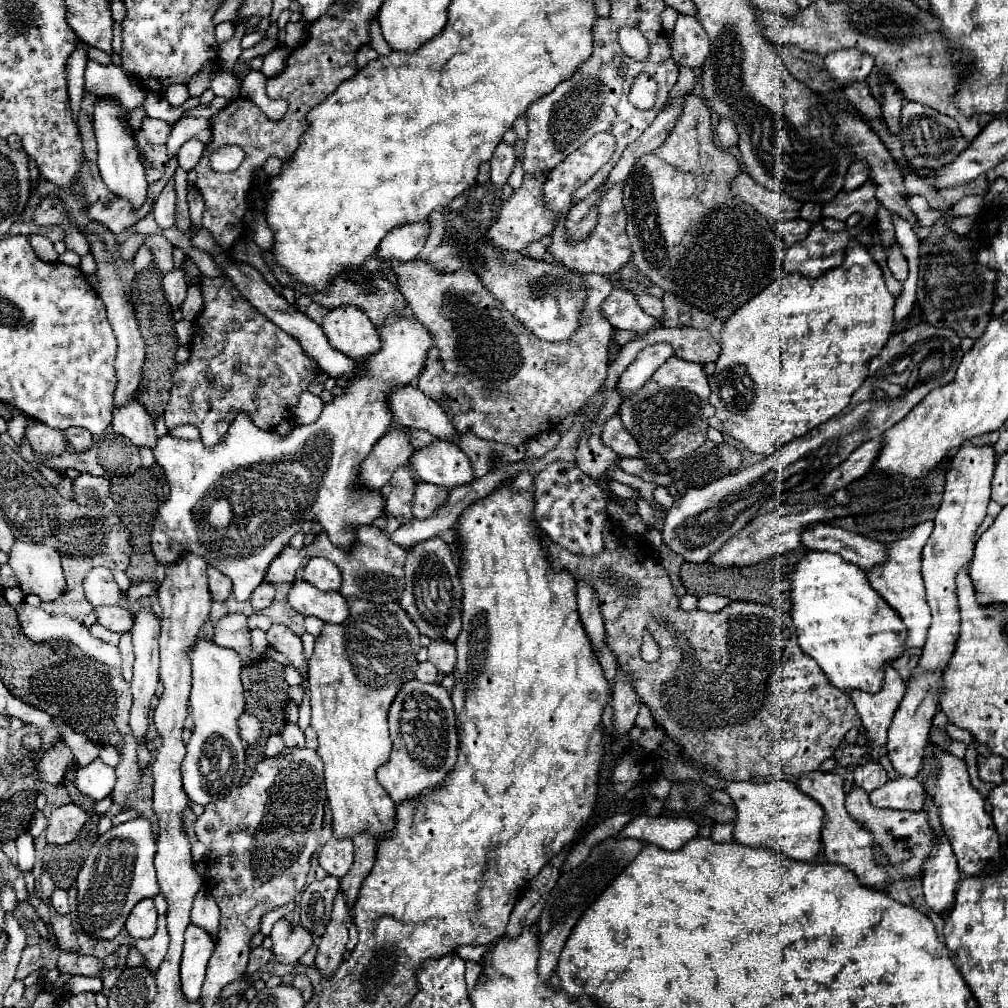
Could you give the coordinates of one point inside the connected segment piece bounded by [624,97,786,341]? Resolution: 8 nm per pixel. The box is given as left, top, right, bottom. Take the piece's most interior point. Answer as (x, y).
(690, 236)

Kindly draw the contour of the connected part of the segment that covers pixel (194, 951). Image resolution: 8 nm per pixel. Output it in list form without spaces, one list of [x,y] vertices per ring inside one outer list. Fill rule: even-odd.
[[[188,925],[184,933],[184,953],[180,963],[180,983],[186,1003],[200,1001],[206,963],[214,951],[214,941],[196,925]]]

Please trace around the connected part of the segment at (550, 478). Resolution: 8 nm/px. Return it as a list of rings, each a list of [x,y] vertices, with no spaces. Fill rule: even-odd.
[[[554,461],[544,471],[534,473],[534,497],[534,519],[554,543],[582,557],[598,555],[604,549],[604,527],[608,523],[606,495],[598,481],[586,475],[576,463]]]

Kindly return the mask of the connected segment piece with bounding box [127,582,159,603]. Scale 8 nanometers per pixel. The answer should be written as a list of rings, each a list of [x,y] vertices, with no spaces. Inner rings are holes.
[[[147,582],[130,586],[127,590],[127,595],[130,597],[130,603],[138,599],[138,597],[149,596],[151,594],[151,589],[153,588],[155,592],[158,590],[159,586],[157,584],[154,585],[154,583]]]

